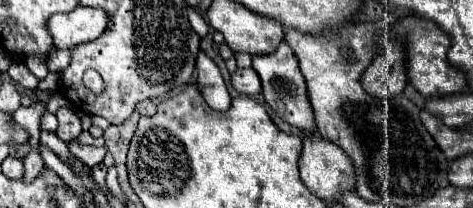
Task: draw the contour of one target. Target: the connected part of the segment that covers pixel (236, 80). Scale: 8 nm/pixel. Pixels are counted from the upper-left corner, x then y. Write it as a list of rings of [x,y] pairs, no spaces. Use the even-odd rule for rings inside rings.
[[[246,68],[246,70],[236,70],[232,74],[232,86],[234,90],[238,90],[240,94],[246,94],[246,96],[254,96],[254,94],[260,94],[262,86],[260,86],[260,78],[256,74],[254,68]]]

